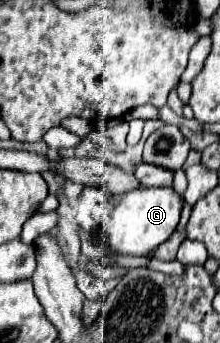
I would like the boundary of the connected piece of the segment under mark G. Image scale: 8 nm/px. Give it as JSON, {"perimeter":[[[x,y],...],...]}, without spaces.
{"perimeter":[[[173,186],[137,188],[125,194],[117,194],[113,196],[113,218],[105,222],[103,232],[97,236],[97,240],[105,240],[105,246],[111,252],[145,256],[175,232],[181,218],[181,210],[183,198],[173,190]]]}

